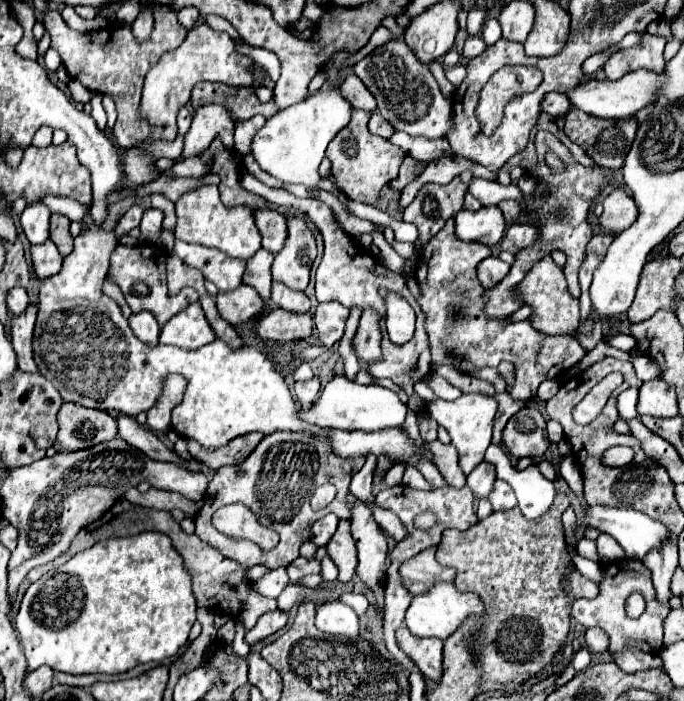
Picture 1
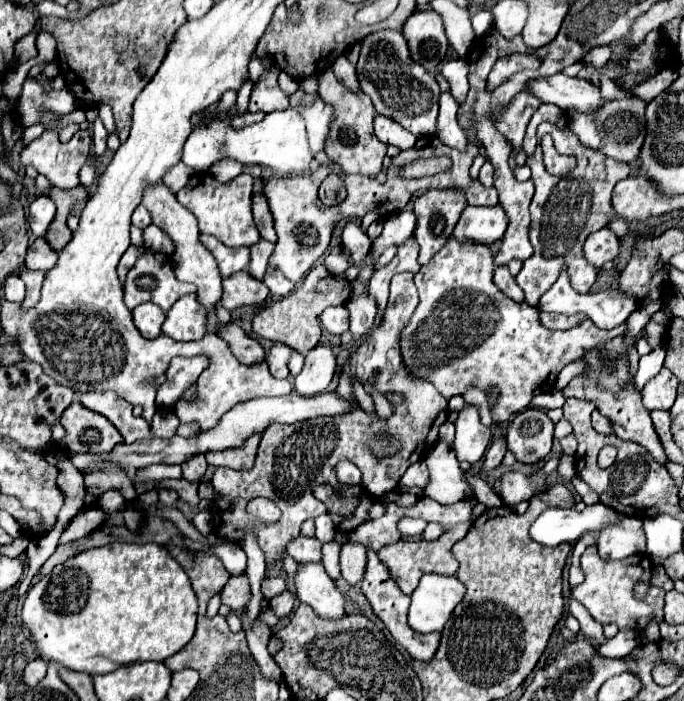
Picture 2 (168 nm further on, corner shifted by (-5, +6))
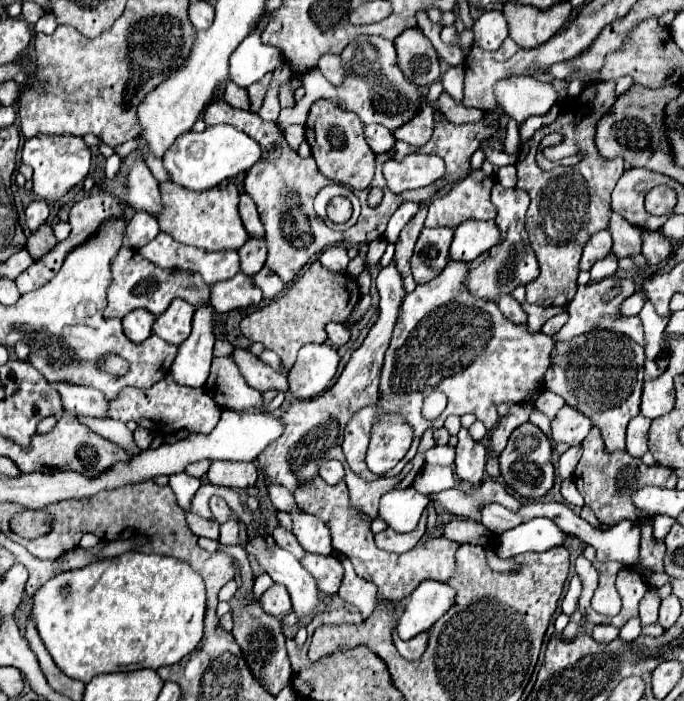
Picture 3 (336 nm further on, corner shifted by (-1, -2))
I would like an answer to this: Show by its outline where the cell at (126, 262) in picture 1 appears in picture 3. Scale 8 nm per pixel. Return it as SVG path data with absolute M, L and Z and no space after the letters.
M122 246L118 256L112 262L112 284L108 288L108 308L104 310L104 316L108 318L124 318L128 312L136 308L144 308L152 312L154 316L164 314L164 310L170 306L174 298L182 298L188 304L202 304L210 296L208 284L202 280L198 272L186 272L186 270L164 270L152 264L150 260L144 260L136 250Z

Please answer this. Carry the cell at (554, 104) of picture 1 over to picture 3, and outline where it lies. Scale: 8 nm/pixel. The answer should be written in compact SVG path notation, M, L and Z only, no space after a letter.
M446 92L440 94L438 108L442 110L442 114L450 122L456 122L456 124L474 124L474 122L480 122L486 116L482 110L472 110L472 108L466 108L466 106L454 102L454 98Z

